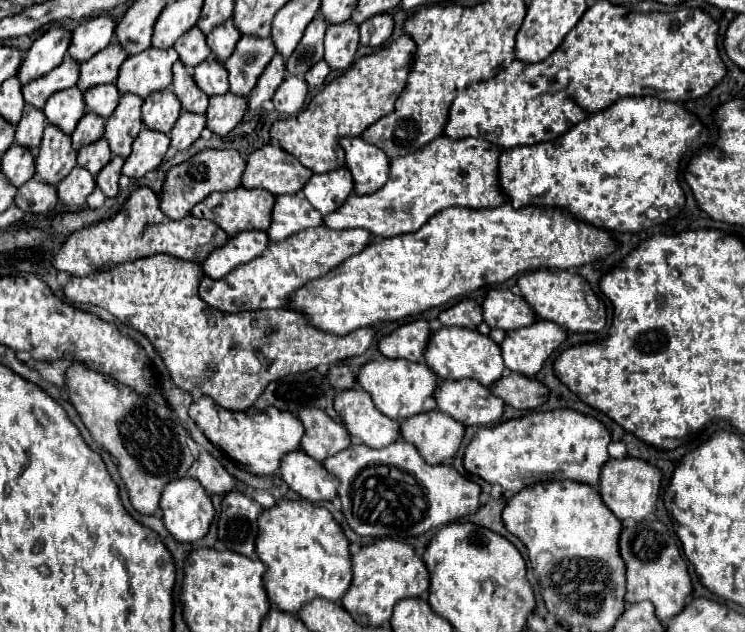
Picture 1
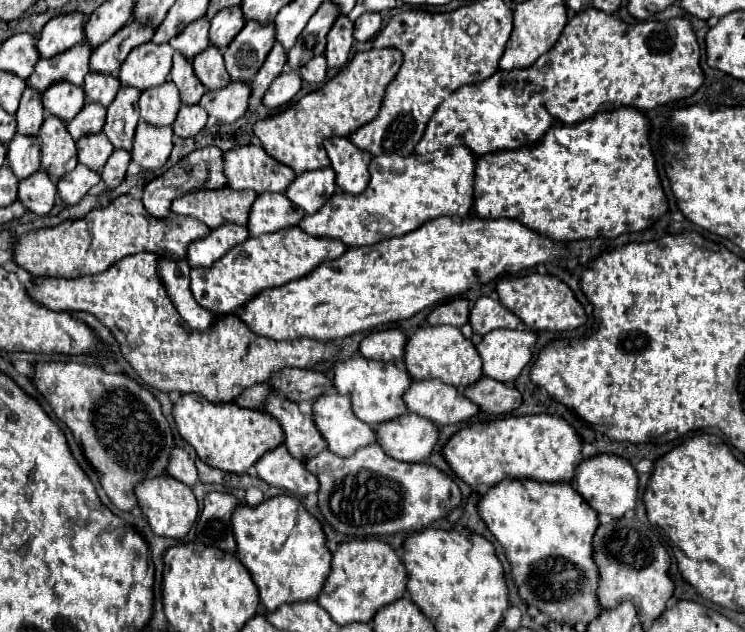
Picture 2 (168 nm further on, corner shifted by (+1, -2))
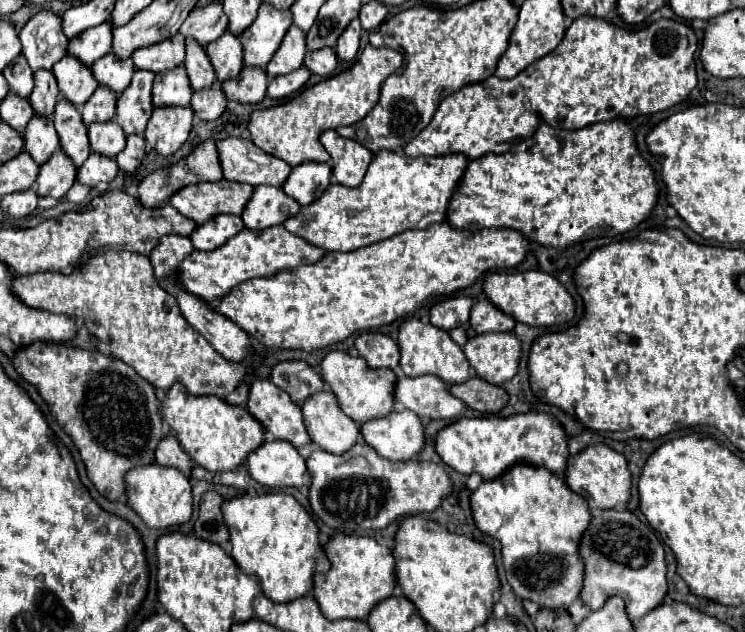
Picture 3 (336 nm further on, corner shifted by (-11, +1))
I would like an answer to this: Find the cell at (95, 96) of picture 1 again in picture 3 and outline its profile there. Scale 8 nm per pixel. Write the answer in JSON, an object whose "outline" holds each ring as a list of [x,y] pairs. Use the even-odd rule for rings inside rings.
{"outline":[[[108,52],[108,56],[104,56],[92,64],[92,72],[102,86],[108,86],[120,94],[130,84],[134,66],[132,66],[130,58],[128,58],[128,62],[120,62],[120,58],[112,58],[112,52]]]}

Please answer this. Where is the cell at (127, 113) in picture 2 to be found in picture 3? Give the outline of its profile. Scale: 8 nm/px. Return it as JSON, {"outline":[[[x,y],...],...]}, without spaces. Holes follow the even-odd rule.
{"outline":[[[136,70],[134,78],[118,96],[116,102],[116,122],[126,134],[142,134],[152,114],[152,82],[154,74],[150,70]]]}

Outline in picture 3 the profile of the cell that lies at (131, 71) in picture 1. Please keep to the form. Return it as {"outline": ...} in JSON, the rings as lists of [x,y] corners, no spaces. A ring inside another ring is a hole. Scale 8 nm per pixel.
{"outline":[[[178,32],[168,42],[158,42],[156,46],[146,46],[132,54],[136,68],[162,72],[172,70],[184,62],[184,36]]]}

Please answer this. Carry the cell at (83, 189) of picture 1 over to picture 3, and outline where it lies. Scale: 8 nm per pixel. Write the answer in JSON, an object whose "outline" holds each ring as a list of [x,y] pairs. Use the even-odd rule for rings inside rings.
{"outline":[[[90,154],[86,162],[78,168],[78,182],[86,186],[96,186],[98,182],[112,182],[118,172],[114,158],[100,158],[100,154]]]}

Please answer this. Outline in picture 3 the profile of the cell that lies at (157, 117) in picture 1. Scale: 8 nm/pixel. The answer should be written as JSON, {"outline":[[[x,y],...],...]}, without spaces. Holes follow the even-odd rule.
{"outline":[[[182,64],[176,70],[168,70],[168,74],[156,74],[152,88],[154,106],[190,106],[190,98],[192,86]]]}

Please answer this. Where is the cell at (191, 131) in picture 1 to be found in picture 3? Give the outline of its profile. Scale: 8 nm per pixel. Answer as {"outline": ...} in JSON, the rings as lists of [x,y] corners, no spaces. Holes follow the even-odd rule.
{"outline":[[[216,80],[208,90],[196,90],[192,94],[192,110],[200,120],[216,120],[226,110],[226,96],[220,90],[220,80]]]}

